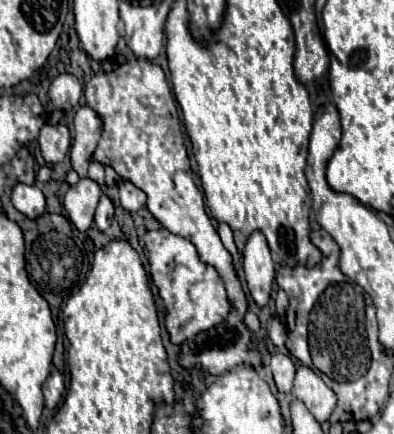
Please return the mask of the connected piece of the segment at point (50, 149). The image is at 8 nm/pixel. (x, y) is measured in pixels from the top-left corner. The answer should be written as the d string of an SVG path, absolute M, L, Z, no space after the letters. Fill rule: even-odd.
M44 124L40 128L40 138L38 138L38 144L40 144L40 152L42 152L42 158L48 166L52 164L58 164L66 158L68 150L70 150L70 132L66 126L62 124Z

